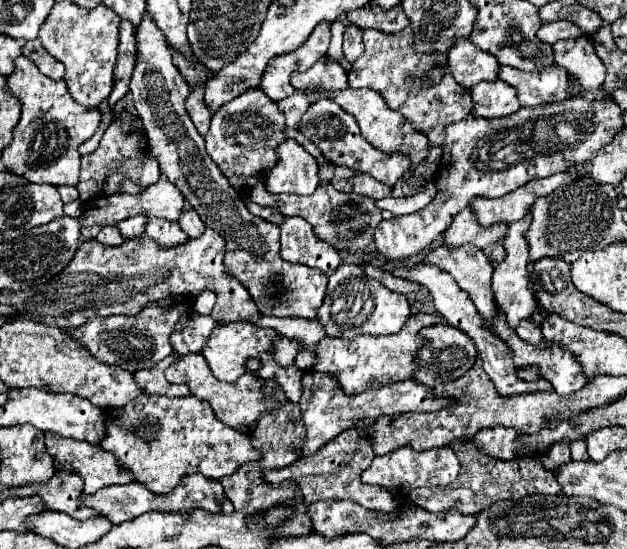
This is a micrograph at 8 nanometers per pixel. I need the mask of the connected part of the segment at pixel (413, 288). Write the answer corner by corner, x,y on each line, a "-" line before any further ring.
364,265
364,271
368,277
374,277
378,279
382,285
386,285
390,291
396,291
396,293
402,293
402,295
408,295
408,293
416,293
420,289
418,283
410,283
406,279
400,279
400,277
394,277
390,273
384,273
382,269
378,267
372,267
372,265

